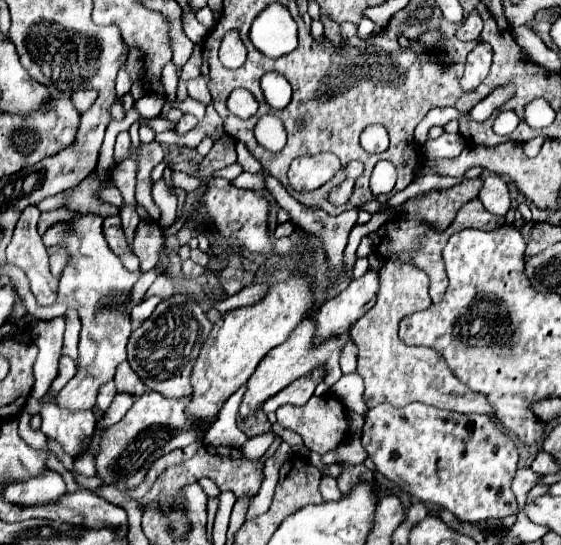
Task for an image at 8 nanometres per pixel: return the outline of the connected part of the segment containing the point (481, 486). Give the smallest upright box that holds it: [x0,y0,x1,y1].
[362,402,518,522]

